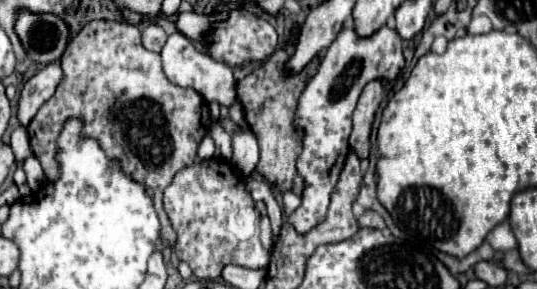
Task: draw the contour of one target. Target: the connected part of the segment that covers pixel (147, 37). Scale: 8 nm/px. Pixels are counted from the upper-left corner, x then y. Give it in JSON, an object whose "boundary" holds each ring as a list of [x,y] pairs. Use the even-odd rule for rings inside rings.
{"boundary":[[[150,24],[142,30],[142,46],[150,52],[160,52],[166,44],[166,32],[158,24]]]}

